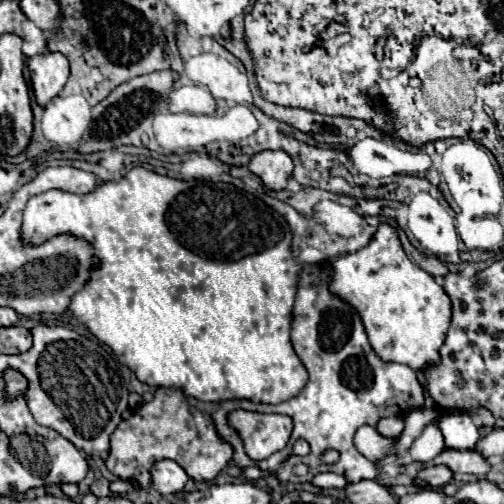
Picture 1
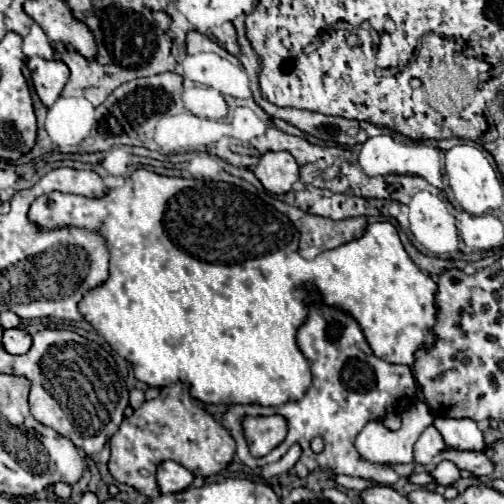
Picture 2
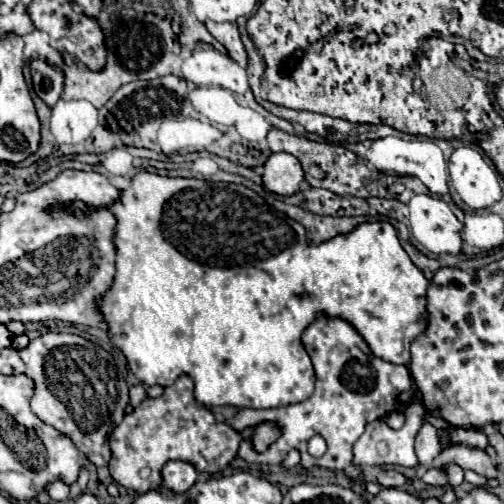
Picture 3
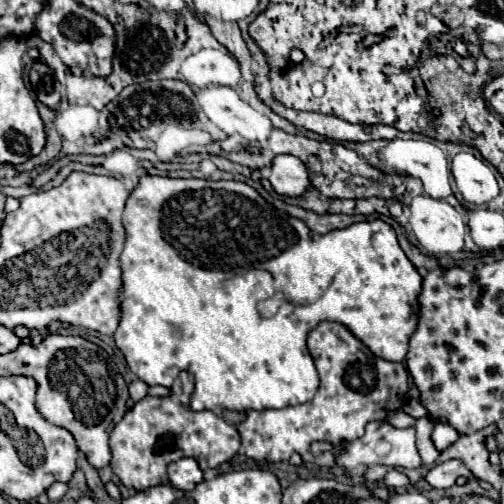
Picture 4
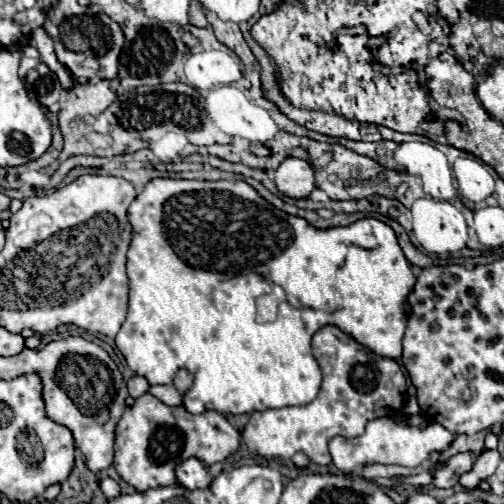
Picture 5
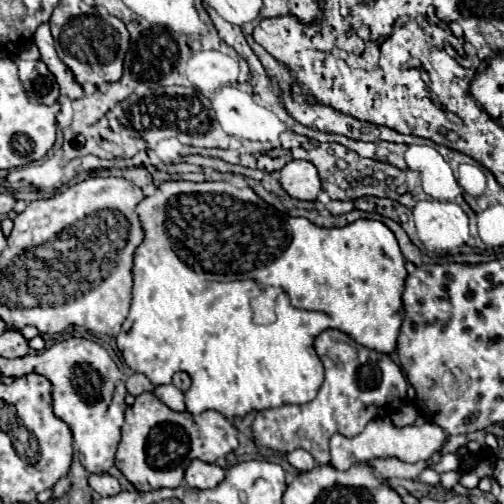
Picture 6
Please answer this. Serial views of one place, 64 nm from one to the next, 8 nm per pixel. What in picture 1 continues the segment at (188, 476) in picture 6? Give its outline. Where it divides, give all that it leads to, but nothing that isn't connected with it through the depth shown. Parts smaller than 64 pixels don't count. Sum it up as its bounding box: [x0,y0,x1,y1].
[152,460,188,496]

